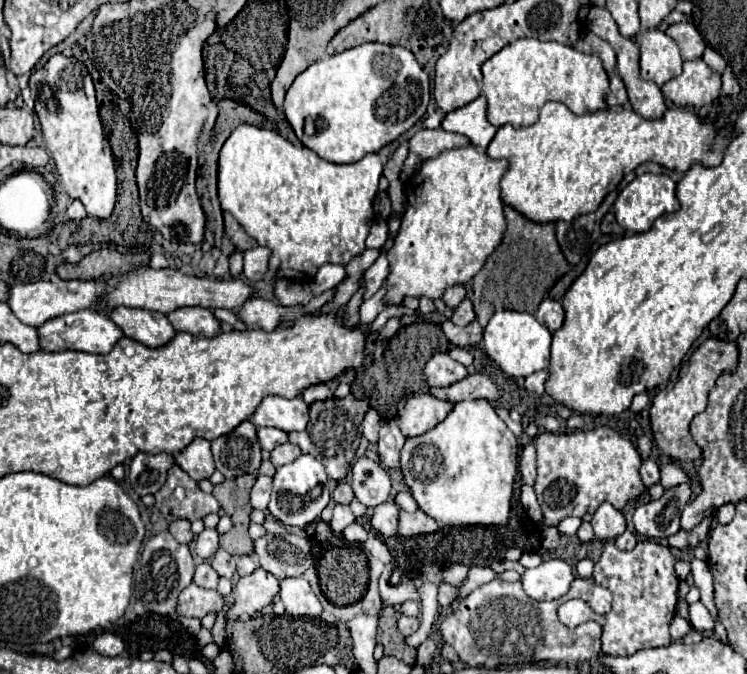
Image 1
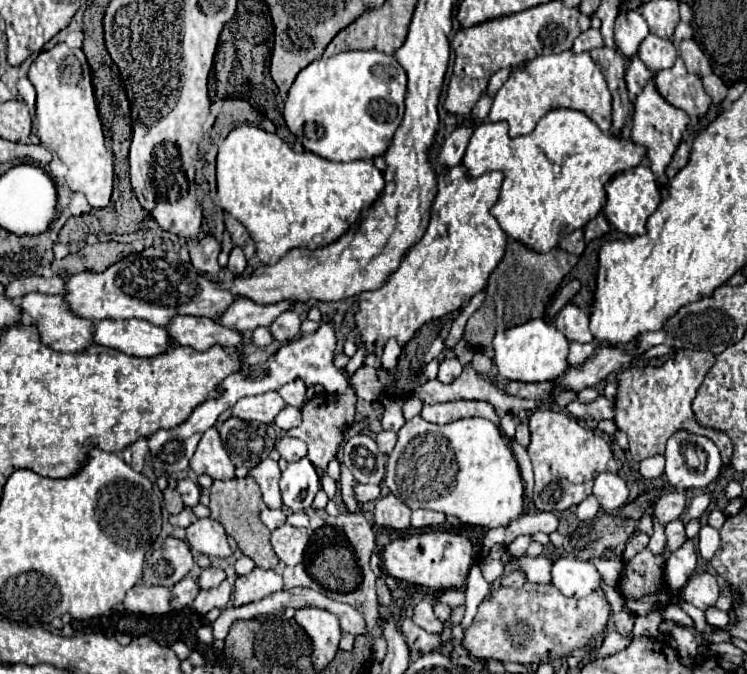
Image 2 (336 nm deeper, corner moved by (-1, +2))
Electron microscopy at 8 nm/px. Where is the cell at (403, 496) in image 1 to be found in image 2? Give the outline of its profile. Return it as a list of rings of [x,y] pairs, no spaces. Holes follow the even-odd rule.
[[[355,484],[355,496],[359,502],[371,502],[381,496],[381,488],[371,484]]]

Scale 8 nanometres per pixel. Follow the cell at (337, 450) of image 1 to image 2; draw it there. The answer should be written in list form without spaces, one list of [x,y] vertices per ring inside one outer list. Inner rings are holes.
[[[347,386],[347,390],[343,394],[327,394],[327,392],[315,394],[301,408],[301,414],[303,414],[301,426],[287,432],[289,436],[295,436],[295,438],[301,438],[307,442],[307,446],[309,446],[307,458],[319,470],[319,476],[323,476],[327,472],[327,464],[337,456],[337,450],[339,450],[341,442],[345,440],[349,426],[355,422],[355,404],[357,404],[357,394],[351,386]]]

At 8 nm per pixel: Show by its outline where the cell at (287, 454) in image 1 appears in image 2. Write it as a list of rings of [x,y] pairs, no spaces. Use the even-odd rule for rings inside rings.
[[[283,436],[277,440],[275,450],[281,454],[281,458],[285,458],[287,462],[295,462],[299,458],[303,458],[307,454],[307,446],[303,440],[299,438],[291,438],[291,436]]]

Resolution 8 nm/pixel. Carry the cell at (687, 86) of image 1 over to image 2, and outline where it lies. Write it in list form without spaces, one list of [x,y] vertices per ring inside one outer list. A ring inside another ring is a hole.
[[[677,58],[673,68],[661,70],[655,76],[655,84],[669,104],[685,110],[689,116],[705,116],[711,106],[711,98],[707,96],[701,78],[687,72],[681,58]]]

